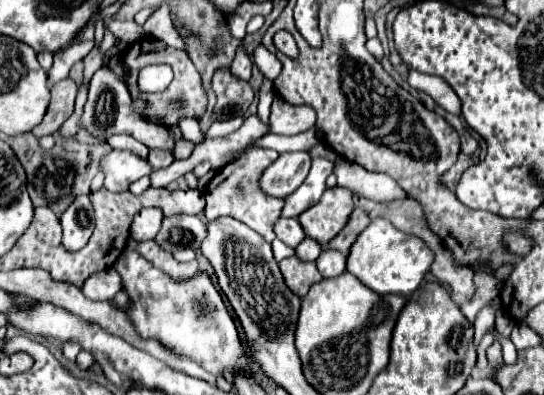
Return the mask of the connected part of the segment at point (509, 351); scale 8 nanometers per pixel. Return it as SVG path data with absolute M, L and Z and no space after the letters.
M492 326L488 332L494 334L494 338L502 344L502 356L504 356L504 360L506 360L506 362L514 362L514 360L516 360L516 348L514 348L512 340L510 340L510 338L504 338L494 326Z

